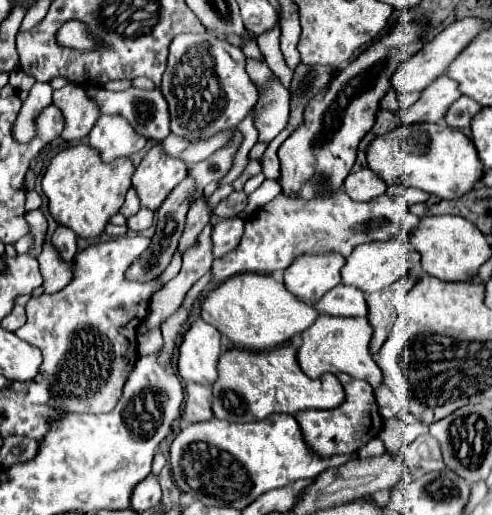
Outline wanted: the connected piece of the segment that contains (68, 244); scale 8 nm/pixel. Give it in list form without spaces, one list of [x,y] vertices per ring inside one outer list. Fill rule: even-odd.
[[[58,226],[56,232],[52,234],[52,242],[60,250],[64,260],[74,260],[74,256],[76,256],[76,234],[72,234],[72,230],[68,230],[68,226]]]

